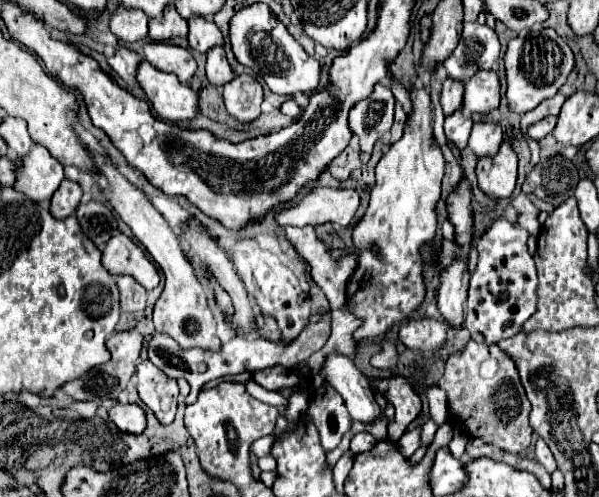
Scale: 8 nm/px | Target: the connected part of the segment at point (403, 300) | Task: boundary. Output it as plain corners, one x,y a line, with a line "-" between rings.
414,91
414,111
406,121
404,135
376,165
376,185
370,191
370,205
352,229
352,247
334,249
332,257
352,255
356,267
346,281
346,305
362,325
354,331
354,341
378,341
392,325
408,319
424,301
424,259
422,245
430,245
438,231
436,203
444,177
444,157
432,135
430,93

